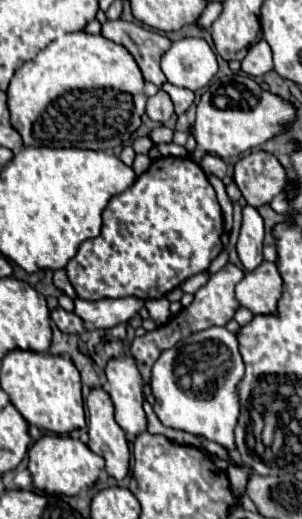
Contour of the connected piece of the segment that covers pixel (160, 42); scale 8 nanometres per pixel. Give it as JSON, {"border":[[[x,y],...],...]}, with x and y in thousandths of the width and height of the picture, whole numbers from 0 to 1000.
{"border":[[[374,39],[374,42],[334,46],[334,69],[348,69],[354,77],[368,77],[381,85],[414,89],[427,96],[427,104],[447,112],[447,119],[467,131],[474,150],[487,158],[533,166],[553,154],[540,135],[526,131],[533,108],[566,89],[566,77],[546,66],[487,58],[440,42]]]}

